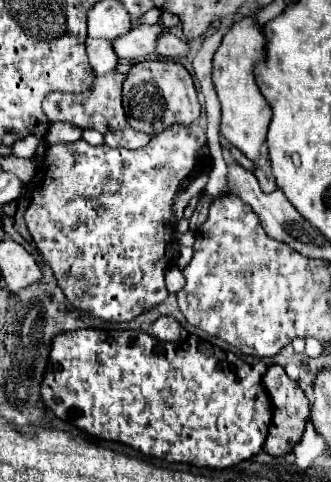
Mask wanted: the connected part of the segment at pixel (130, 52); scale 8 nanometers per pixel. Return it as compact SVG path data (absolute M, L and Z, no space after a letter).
M142 24L114 40L114 52L126 60L146 60L156 54L156 40L164 34L162 24Z

